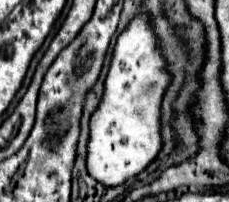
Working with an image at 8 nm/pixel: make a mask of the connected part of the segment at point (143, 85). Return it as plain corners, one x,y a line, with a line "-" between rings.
144,16
130,22
126,32
116,40
110,72
106,78
106,94
100,108
90,120
88,172
106,186
118,186
140,174
160,152
160,100
170,82
162,70
164,60
156,48
156,36

